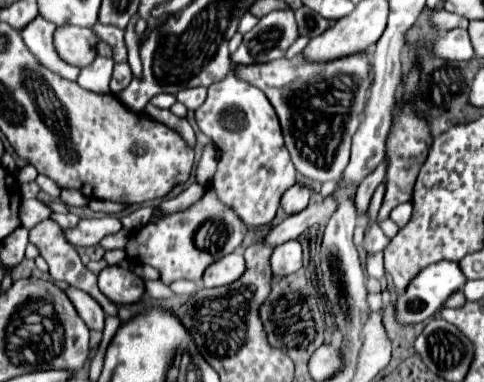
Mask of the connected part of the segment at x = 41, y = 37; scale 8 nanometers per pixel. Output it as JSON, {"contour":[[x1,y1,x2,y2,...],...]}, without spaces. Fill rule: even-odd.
{"contour":[[38,16,20,34,22,34,22,40,28,46,28,50,34,54,34,58,38,58,38,62,44,68,48,68,48,70,52,70,52,72,56,72,68,80,76,80,80,68,66,64,64,60,58,58,58,54,54,50,54,42,52,42,54,30,56,30,56,26,52,22]]}

